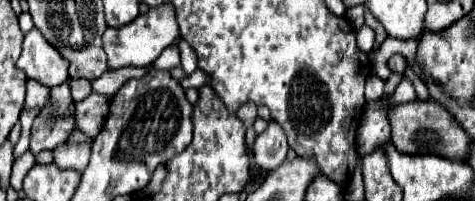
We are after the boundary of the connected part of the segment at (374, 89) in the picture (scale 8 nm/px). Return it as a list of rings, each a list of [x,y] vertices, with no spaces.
[[[375,73],[369,75],[367,85],[365,85],[365,97],[367,97],[367,101],[379,99],[383,95],[383,87],[385,87],[385,81],[383,79],[379,79]]]

